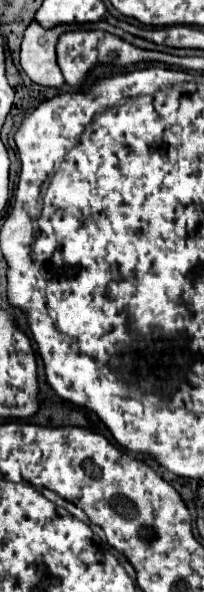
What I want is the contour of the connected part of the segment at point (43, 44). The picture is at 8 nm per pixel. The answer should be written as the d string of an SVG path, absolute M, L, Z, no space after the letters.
M36 20L24 32L22 52L20 52L20 66L30 76L32 82L48 88L62 88L64 78L56 64L56 40L64 32L64 28L44 28Z

